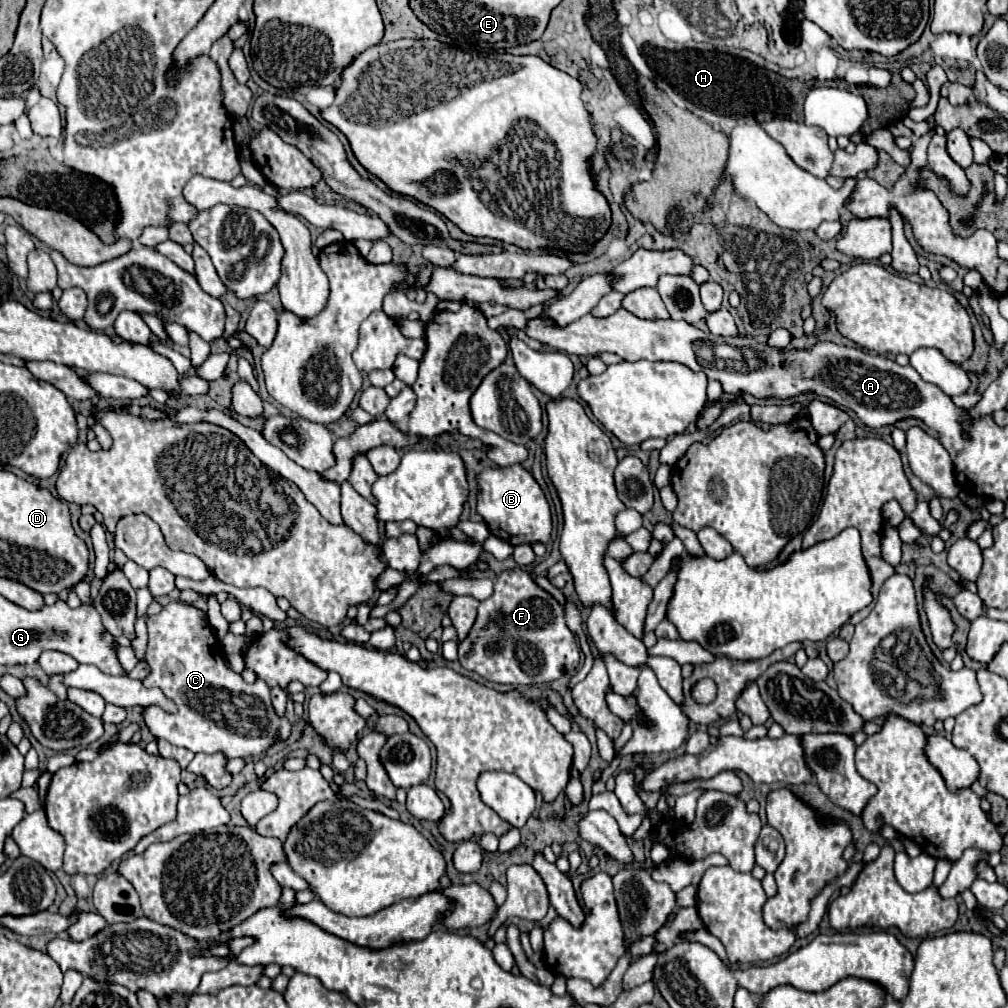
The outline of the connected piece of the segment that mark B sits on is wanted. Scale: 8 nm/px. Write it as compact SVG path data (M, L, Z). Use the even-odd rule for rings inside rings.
M507 465L507 467L489 467L477 475L477 513L487 523L491 535L515 545L523 543L547 543L551 539L551 509L543 495L543 489L533 479L531 471L523 465Z

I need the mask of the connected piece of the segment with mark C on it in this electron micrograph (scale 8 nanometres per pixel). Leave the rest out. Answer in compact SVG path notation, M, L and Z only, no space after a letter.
M171 601L159 615L149 617L147 627L149 641L145 661L151 667L151 675L143 685L159 687L179 707L177 713L167 713L161 707L143 709L145 723L157 739L165 739L193 753L223 753L227 759L257 757L263 755L275 739L289 739L291 723L287 717L275 713L269 685L261 679L247 683L225 665L223 651L207 621L207 613L193 605Z

